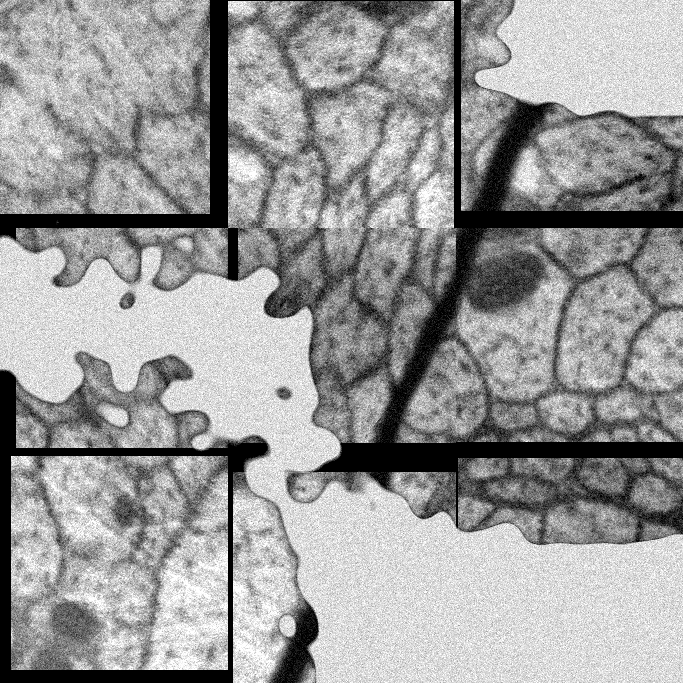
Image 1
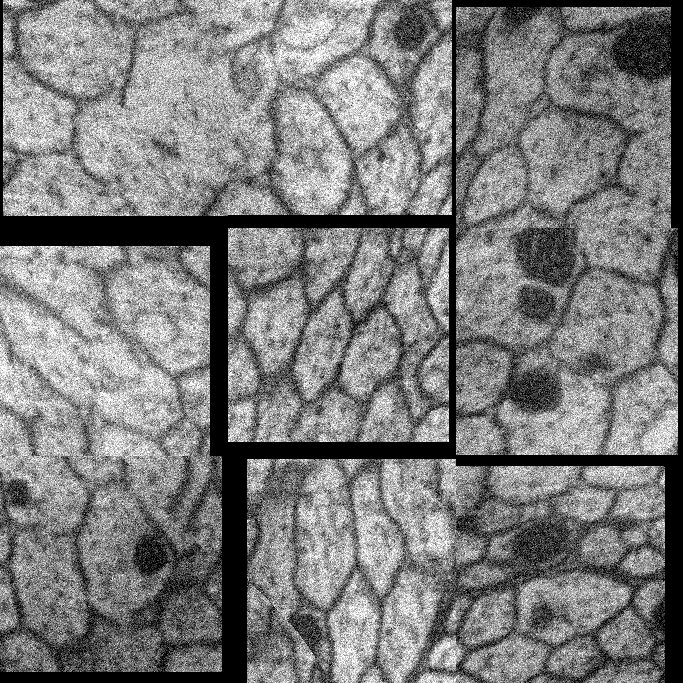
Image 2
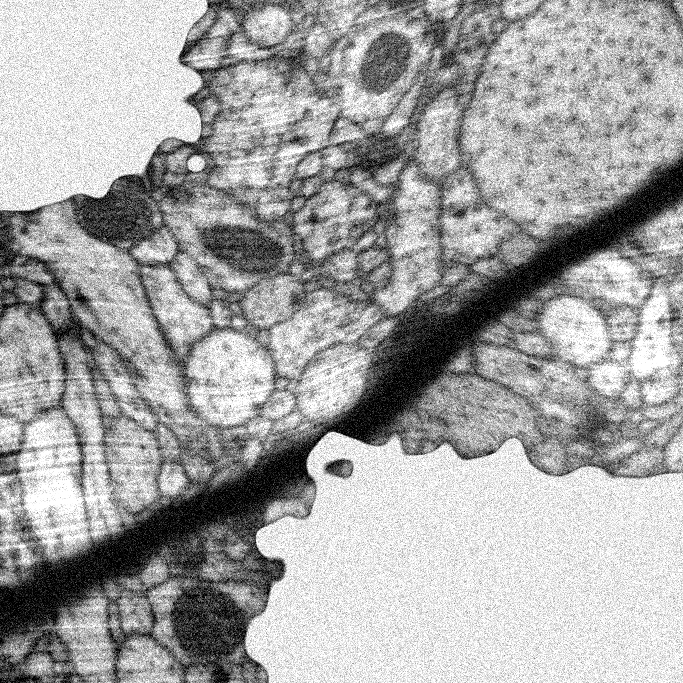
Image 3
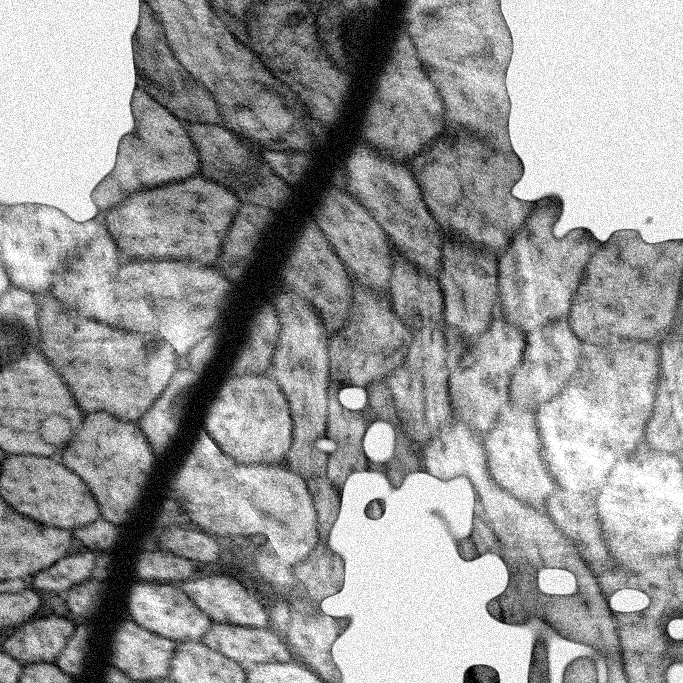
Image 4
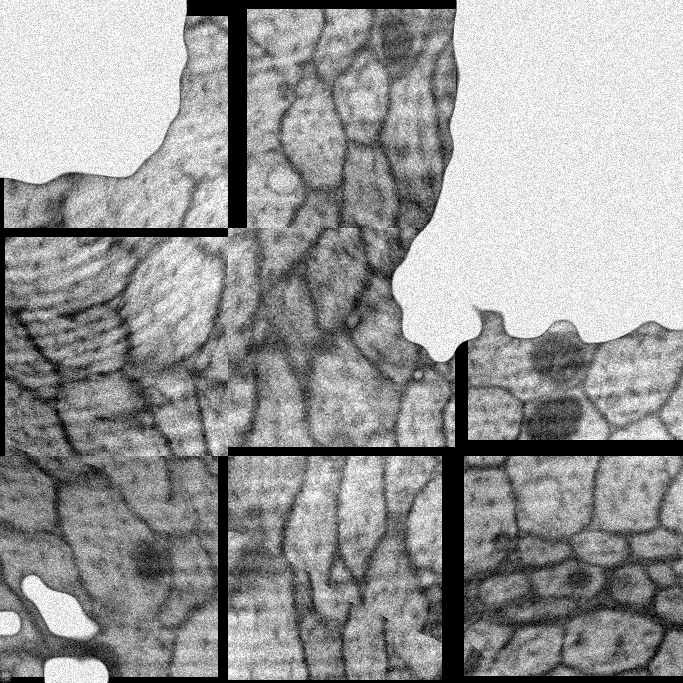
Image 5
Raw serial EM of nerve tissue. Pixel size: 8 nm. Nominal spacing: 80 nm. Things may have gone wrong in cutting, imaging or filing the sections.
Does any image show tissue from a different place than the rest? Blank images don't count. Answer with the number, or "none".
3

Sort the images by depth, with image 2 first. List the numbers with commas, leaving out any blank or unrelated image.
2, 5, 1, 4

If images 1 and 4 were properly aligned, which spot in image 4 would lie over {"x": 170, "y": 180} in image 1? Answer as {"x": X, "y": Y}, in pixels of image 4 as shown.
{"x": 509, "y": 231}

